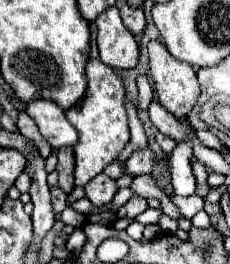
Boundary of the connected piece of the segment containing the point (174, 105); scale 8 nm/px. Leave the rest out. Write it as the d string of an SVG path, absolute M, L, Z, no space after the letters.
M160 41L148 43L148 55L158 103L176 119L184 121L200 97L196 71L190 65L176 61Z

